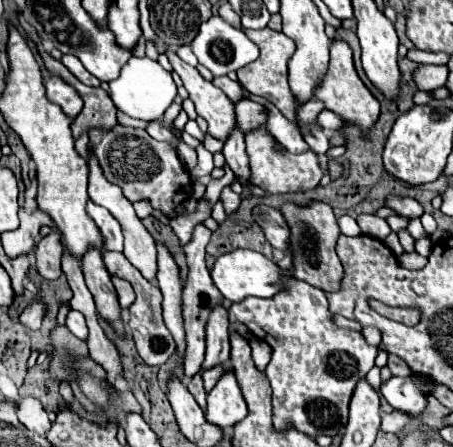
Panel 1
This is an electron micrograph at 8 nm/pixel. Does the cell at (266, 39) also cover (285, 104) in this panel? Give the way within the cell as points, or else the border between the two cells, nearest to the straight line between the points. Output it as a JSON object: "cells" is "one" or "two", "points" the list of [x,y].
{"cells":"one","points":[[261,73]]}

